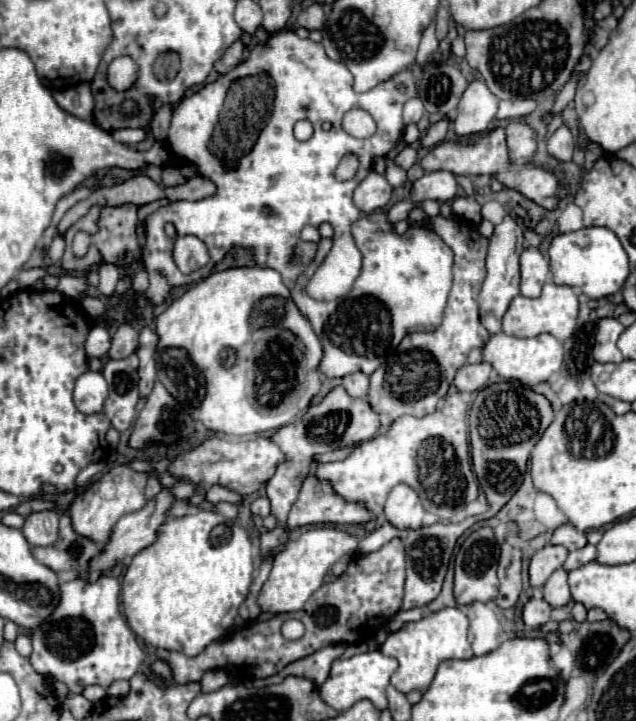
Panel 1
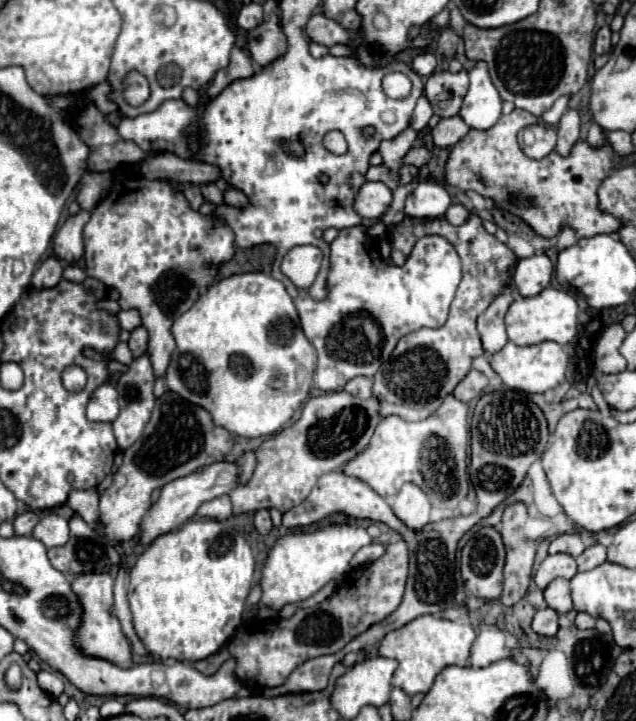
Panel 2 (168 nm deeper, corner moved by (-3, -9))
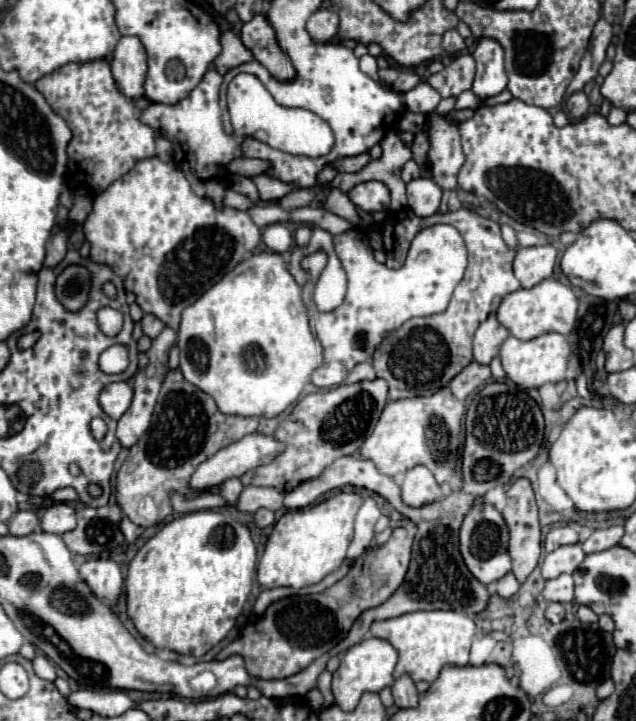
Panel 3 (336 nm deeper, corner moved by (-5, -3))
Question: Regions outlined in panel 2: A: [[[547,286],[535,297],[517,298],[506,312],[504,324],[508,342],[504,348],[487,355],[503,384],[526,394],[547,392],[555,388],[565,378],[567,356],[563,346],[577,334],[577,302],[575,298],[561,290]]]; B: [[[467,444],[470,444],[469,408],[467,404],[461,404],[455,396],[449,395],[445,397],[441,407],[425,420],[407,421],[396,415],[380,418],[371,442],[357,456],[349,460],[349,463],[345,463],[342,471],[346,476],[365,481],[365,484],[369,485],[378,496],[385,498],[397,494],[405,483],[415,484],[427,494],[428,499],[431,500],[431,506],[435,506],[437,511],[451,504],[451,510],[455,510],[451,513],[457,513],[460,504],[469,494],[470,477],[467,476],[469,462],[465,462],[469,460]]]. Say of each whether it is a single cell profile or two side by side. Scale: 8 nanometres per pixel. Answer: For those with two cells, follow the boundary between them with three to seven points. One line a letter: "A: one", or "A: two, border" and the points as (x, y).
A: two, border (508, 341), (510, 340), (517, 345), (529, 345), (531, 343), (552, 340), (562, 346)
B: one

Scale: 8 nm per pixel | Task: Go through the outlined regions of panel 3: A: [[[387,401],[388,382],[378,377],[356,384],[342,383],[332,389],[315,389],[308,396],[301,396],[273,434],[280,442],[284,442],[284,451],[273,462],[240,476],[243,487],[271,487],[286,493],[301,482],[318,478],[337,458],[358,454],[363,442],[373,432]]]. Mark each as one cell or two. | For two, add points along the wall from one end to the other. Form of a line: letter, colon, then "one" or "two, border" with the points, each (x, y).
A: one

